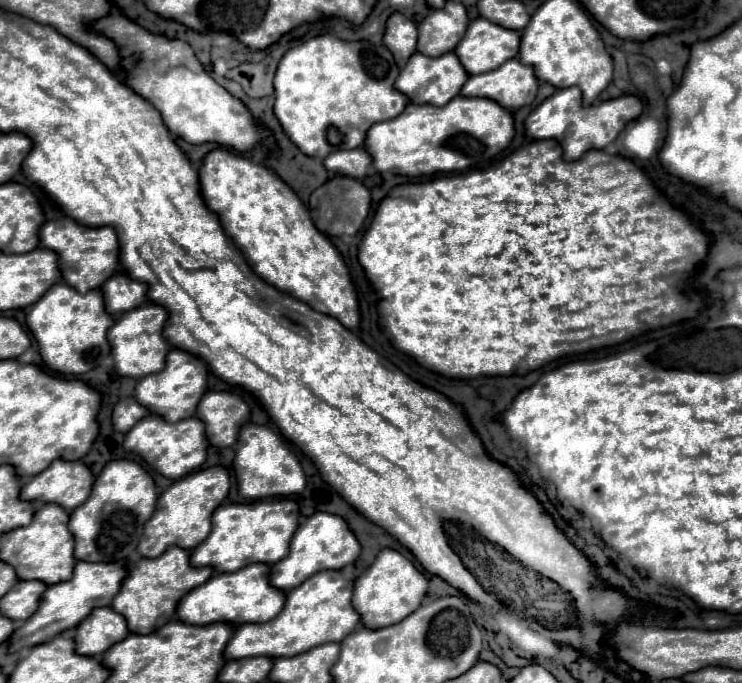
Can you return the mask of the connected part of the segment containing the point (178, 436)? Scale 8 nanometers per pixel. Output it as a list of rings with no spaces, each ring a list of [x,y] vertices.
[[[147,415],[141,419],[125,437],[125,449],[141,455],[147,465],[169,479],[181,479],[191,471],[199,469],[207,459],[207,437],[205,427],[199,417],[189,417],[177,423],[169,423],[159,415]]]

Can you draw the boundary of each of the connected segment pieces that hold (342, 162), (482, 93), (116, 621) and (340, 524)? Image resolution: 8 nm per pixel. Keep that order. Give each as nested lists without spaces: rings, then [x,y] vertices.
[[[365,149],[335,151],[325,159],[325,167],[331,173],[347,175],[347,177],[353,177],[353,179],[367,177],[367,171],[369,171],[371,165],[373,165],[373,157]]]
[[[509,59],[501,67],[489,73],[471,75],[463,85],[465,97],[489,97],[505,109],[519,109],[531,105],[537,97],[539,79],[533,67],[527,67],[519,59]]]
[[[97,607],[83,619],[75,633],[75,643],[81,655],[103,657],[107,649],[123,641],[129,635],[127,619],[113,611],[111,607]]]
[[[315,513],[311,515],[305,523],[299,525],[291,539],[291,549],[285,559],[273,565],[271,569],[271,585],[291,591],[303,583],[303,579],[309,579],[315,575],[315,571],[325,571],[325,569],[343,569],[345,565],[353,563],[361,553],[361,545],[355,537],[355,533],[349,529],[347,521],[339,515],[333,513]]]

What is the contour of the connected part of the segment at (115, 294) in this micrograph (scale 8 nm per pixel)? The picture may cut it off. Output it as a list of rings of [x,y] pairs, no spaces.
[[[117,273],[115,277],[111,277],[101,287],[101,291],[105,295],[105,307],[111,315],[127,313],[127,311],[141,307],[149,301],[147,283],[135,281],[127,273]]]

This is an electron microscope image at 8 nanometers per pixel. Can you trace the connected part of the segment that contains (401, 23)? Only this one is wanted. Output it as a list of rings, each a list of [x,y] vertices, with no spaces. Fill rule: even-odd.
[[[393,13],[387,21],[383,43],[395,55],[395,63],[403,69],[417,51],[417,25],[403,13]]]

